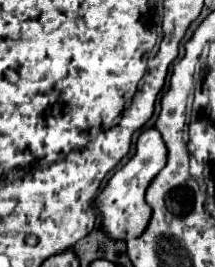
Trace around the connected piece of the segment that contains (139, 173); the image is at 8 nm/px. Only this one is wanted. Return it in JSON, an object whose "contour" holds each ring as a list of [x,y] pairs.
{"contour":[[[154,125],[144,129],[136,141],[134,157],[110,177],[104,191],[96,197],[94,207],[102,215],[102,231],[112,241],[128,241],[128,239],[140,237],[146,231],[152,209],[146,203],[144,195],[148,185],[154,181],[154,177],[164,169],[166,157],[168,157],[168,149],[166,149],[166,143],[162,141],[162,135],[158,135],[158,129]]]}

